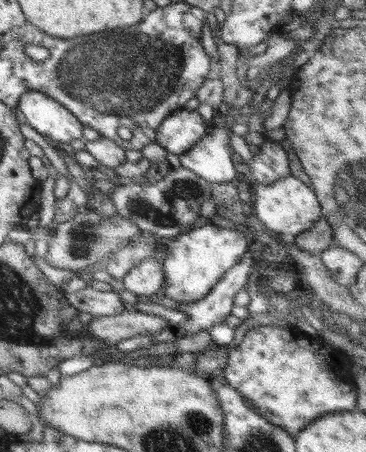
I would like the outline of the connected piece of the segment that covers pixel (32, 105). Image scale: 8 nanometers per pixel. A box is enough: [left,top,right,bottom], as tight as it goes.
[17,92,84,147]

